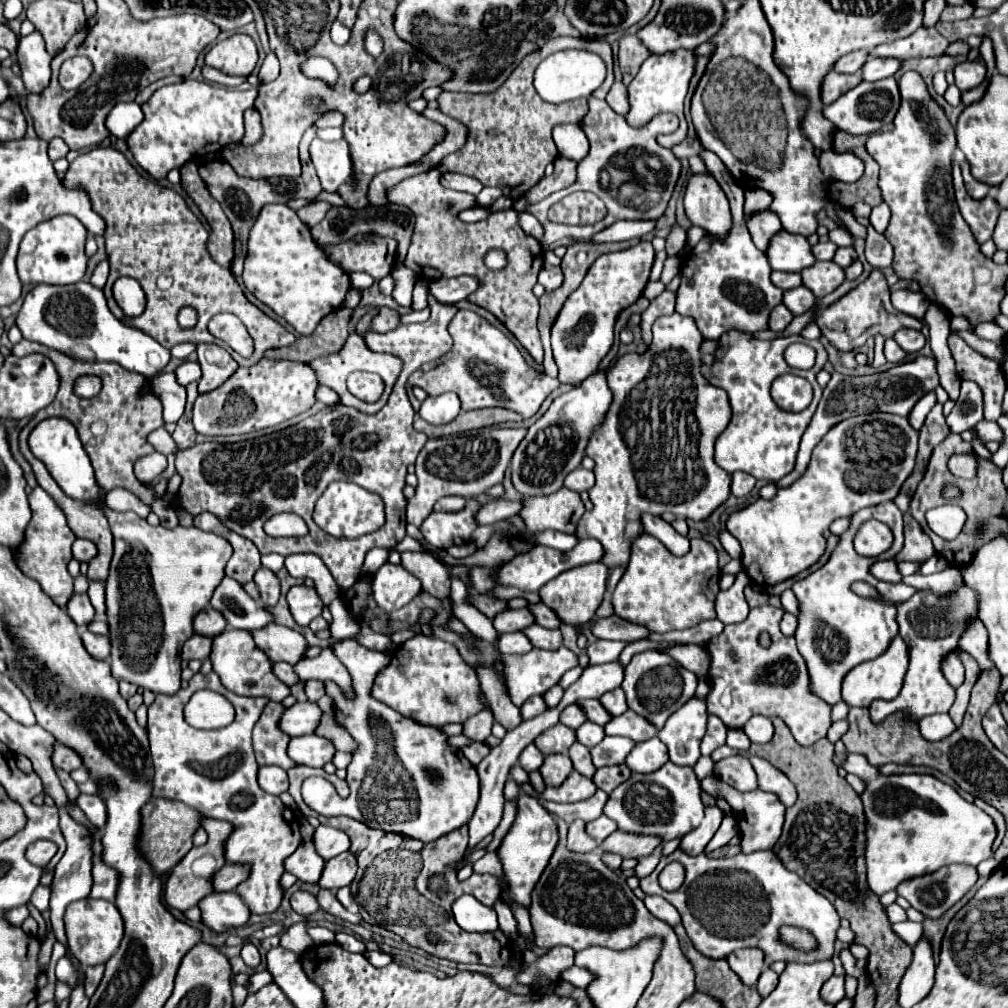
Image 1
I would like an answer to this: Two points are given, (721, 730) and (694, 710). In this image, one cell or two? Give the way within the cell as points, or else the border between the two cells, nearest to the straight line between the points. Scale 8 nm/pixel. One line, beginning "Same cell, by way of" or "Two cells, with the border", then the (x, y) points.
Two cells, with the border (702, 756), (702, 753), (700, 752), (700, 744), (706, 733), (708, 714)

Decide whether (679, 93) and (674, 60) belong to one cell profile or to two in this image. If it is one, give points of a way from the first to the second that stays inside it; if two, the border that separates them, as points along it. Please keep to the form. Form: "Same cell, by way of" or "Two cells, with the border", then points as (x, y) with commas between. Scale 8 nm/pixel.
Same cell, by way of (674, 77)

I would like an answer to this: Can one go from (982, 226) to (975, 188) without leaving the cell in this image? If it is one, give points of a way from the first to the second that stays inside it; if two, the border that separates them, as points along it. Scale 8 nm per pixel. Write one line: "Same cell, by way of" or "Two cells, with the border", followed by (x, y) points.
Two cells, with the border (960, 161), (960, 170), (962, 171), (964, 184), (967, 193), (971, 197), (978, 200), (984, 199), (994, 190)

